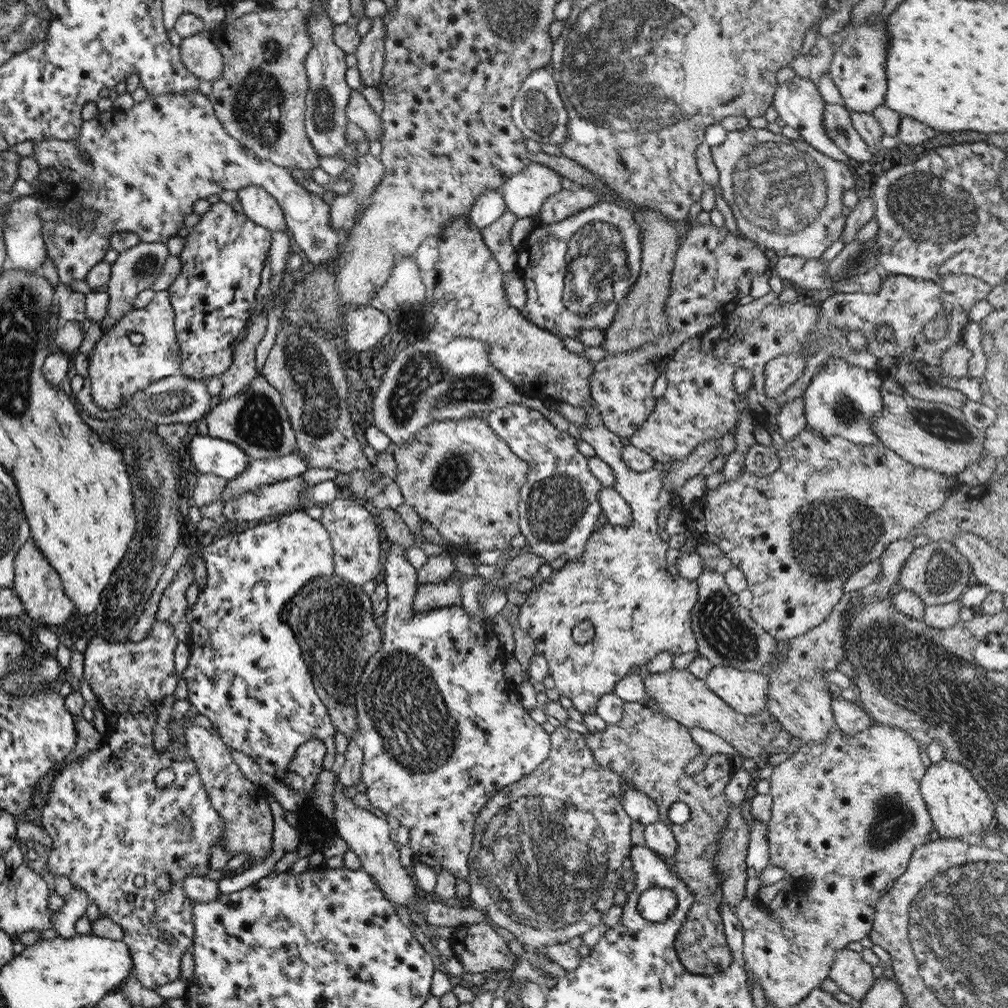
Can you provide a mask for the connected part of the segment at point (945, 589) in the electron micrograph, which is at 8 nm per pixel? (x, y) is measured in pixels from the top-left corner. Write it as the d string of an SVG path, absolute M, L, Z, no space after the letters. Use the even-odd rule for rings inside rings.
M929 542L908 554L899 569L898 581L903 589L914 592L924 606L933 606L957 599L971 585L973 576L968 560L950 542Z

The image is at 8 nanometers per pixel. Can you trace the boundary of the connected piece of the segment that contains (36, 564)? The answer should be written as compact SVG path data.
M29 538L19 547L14 556L14 577L12 589L22 602L23 613L31 620L40 621L38 626L57 630L73 610L74 604L62 591L59 575L50 567L49 561L38 550L34 540Z

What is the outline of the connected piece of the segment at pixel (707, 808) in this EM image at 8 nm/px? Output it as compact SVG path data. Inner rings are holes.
M643 701L625 702L622 717L615 724L606 723L603 731L583 736L583 742L597 764L619 775L620 779L633 785L655 804L659 821L673 833L676 851L668 863L673 874L694 896L685 922L675 935L674 951L687 972L707 976L718 973L732 963L732 958L718 913L718 904L723 901L723 877L714 870L711 859L718 847L718 836L726 827L730 808L723 795L723 787L734 772L731 761L723 754L713 754L707 757L699 774L685 776L683 769L693 758L701 755L702 750L693 742L682 724L663 713L657 713ZM675 802L685 803L689 807L687 822L674 824L667 818L667 810Z

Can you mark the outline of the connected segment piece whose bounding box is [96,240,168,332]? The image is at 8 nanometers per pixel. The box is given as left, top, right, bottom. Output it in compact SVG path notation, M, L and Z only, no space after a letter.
M139 241L133 247L126 249L123 253L118 254L117 259L110 264L110 278L107 284L108 305L107 314L103 320L96 322L101 332L111 330L113 325L119 323L121 318L125 317L129 310L133 310L131 301L139 292L151 289L157 275L163 268L168 251L165 243L147 243Z

